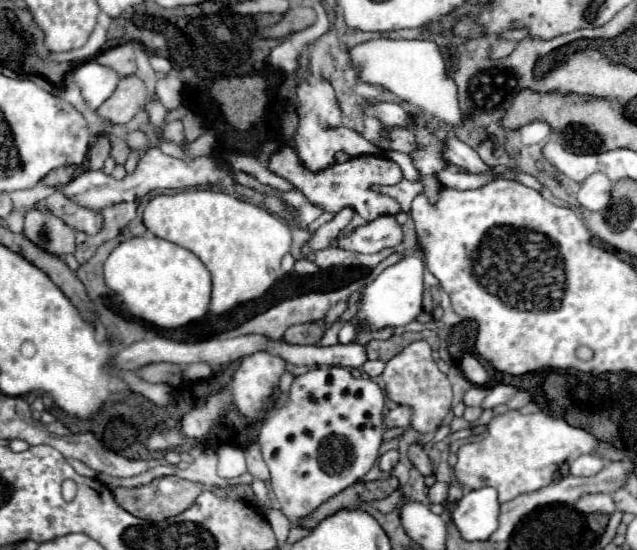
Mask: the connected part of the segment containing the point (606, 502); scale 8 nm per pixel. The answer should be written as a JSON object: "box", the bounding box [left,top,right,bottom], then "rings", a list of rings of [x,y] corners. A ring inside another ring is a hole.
{"box":[574,493,614,515],"rings":[[[596,493],[596,495],[582,495],[580,501],[574,505],[578,511],[582,513],[606,513],[612,515],[614,509],[614,501],[610,495],[606,493]]]}

